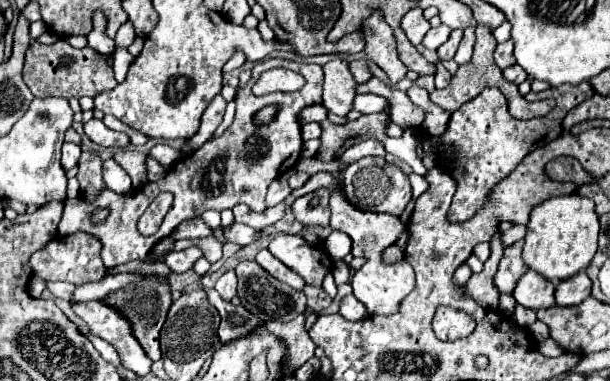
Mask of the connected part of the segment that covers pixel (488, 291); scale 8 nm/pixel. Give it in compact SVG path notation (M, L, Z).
M492 238L490 240L490 258L484 262L484 270L478 274L472 274L470 280L464 284L464 294L468 298L474 298L480 306L486 306L486 310L498 310L498 290L492 284L492 276L498 268L498 262L502 258L502 238Z

